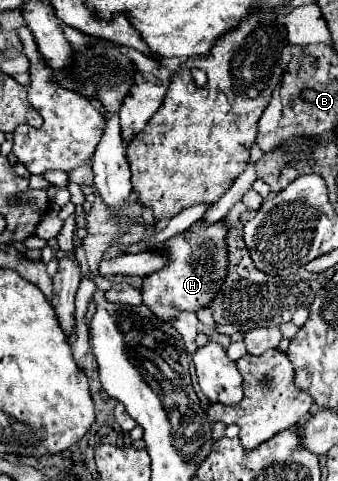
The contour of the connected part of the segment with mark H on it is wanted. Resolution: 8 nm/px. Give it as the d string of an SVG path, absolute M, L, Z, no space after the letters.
M201 223L191 225L187 231L171 237L169 241L157 245L157 249L165 249L171 257L169 265L157 273L151 273L143 279L141 295L143 305L147 305L159 319L173 319L179 311L197 311L203 305L209 305L223 283L225 265L227 265L227 247L223 243L223 235L227 229L221 223L203 227Z

